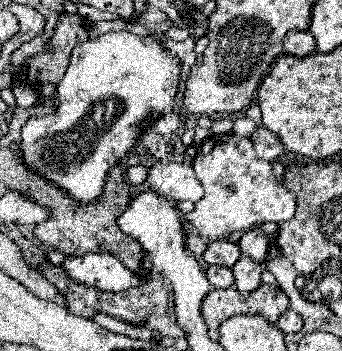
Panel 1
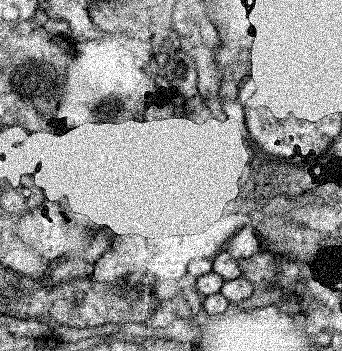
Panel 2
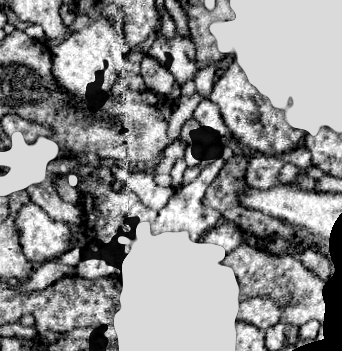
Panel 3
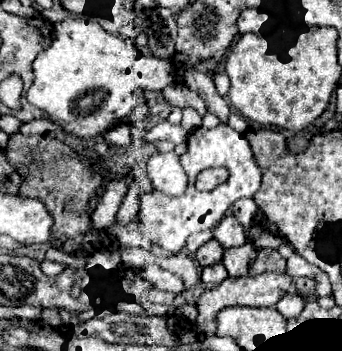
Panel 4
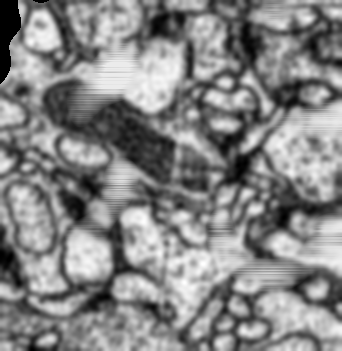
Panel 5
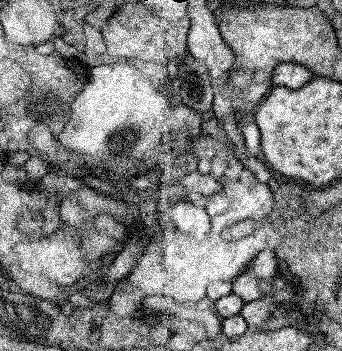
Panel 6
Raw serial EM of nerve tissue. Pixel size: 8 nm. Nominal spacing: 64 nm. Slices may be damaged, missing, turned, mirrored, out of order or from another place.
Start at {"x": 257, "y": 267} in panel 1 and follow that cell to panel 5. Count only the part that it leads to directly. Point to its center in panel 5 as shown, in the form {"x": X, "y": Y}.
{"x": 252, "y": 330}

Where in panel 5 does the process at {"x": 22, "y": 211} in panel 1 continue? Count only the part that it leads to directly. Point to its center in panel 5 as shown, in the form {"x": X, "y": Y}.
{"x": 88, "y": 261}

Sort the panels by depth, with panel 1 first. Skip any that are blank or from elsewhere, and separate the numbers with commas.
1, 4, 6, 2, 3, 5

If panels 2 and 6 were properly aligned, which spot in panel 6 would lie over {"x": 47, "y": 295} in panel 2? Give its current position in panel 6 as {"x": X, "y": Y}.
{"x": 66, "y": 320}

